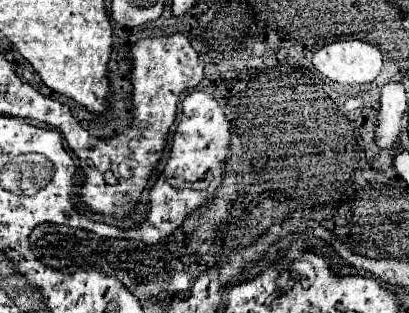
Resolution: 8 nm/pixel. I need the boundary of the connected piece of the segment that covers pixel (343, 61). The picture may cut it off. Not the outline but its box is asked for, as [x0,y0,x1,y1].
[313,39,383,85]

